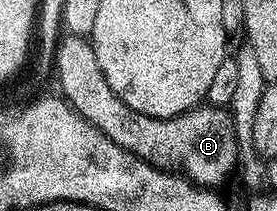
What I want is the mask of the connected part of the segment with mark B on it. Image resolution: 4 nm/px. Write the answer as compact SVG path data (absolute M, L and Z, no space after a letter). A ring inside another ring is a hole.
M65 36L65 39L58 44L55 78L58 83L61 81L60 93L72 109L86 118L95 129L101 130L112 142L139 156L147 164L184 176L190 182L196 182L198 186L206 188L220 187L220 182L227 181L229 173L232 170L234 173L238 169L236 126L233 123L233 115L228 109L202 104L170 118L156 118L135 112L122 98L118 98L115 91L107 84L99 68L99 60L95 56L95 48L88 37Z

